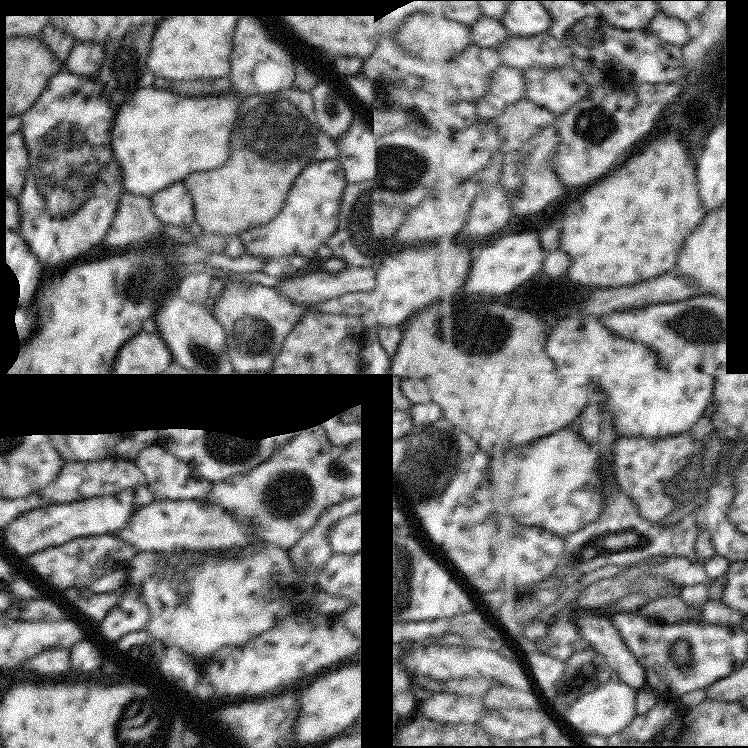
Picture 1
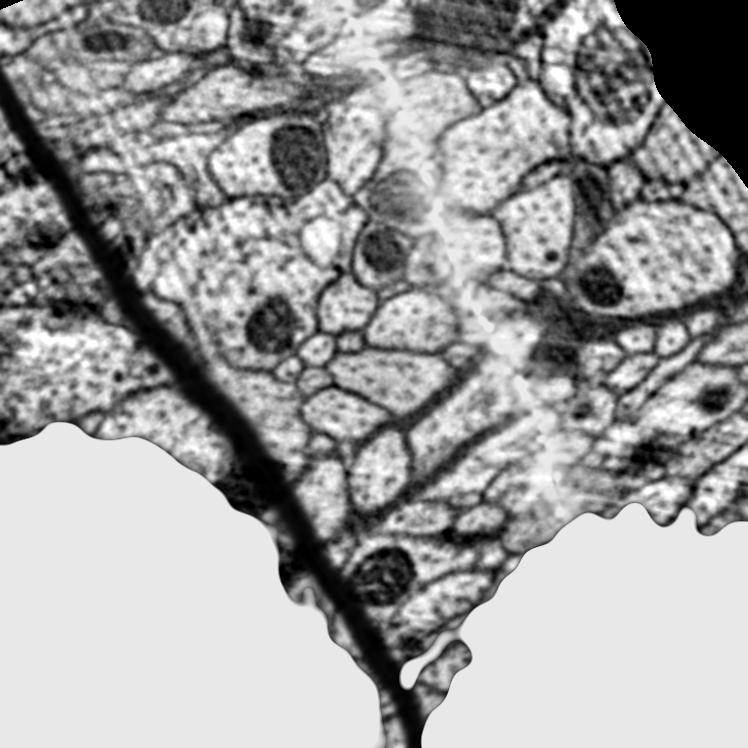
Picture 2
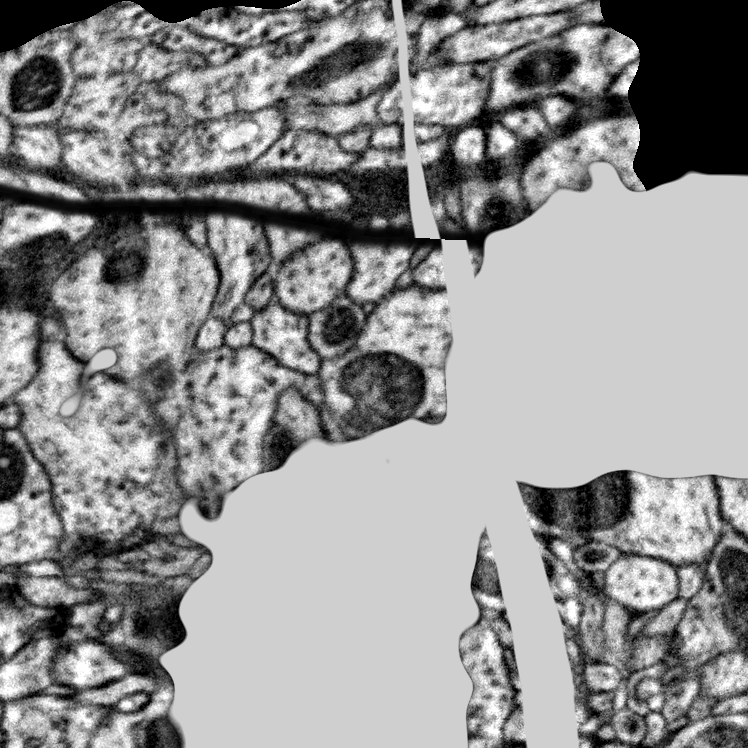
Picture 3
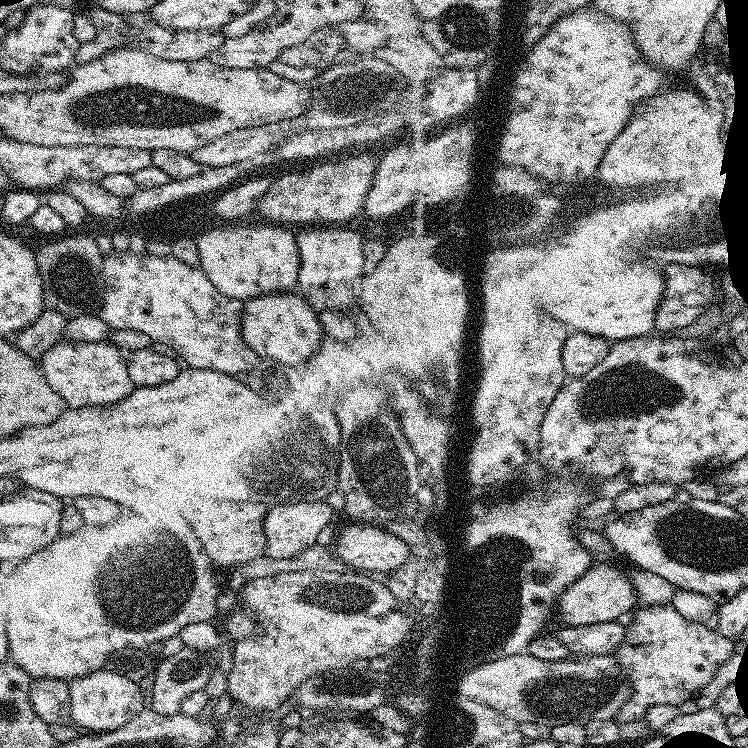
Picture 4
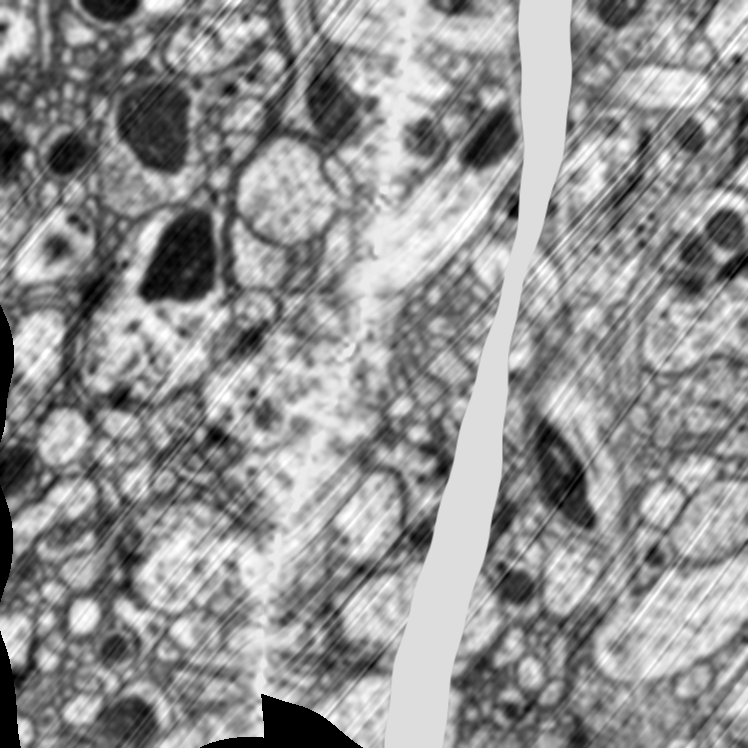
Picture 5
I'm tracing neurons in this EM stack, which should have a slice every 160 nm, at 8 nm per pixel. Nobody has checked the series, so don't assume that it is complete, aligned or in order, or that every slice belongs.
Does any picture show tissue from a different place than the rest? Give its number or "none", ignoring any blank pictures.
5

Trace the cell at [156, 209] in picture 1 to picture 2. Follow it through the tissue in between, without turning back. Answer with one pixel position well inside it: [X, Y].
[489, 84]

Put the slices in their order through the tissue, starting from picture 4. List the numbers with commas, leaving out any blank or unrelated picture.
4, 3, 2, 1

